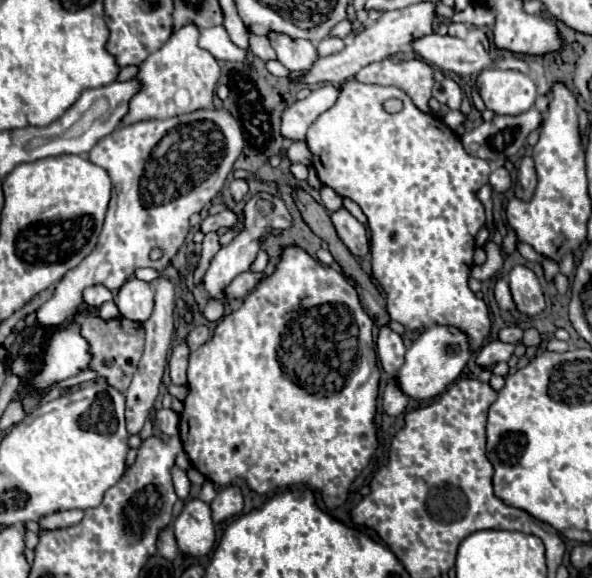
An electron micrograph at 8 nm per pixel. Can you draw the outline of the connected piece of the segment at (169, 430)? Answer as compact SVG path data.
M157 410L157 426L163 434L175 436L179 434L179 414L175 410Z

